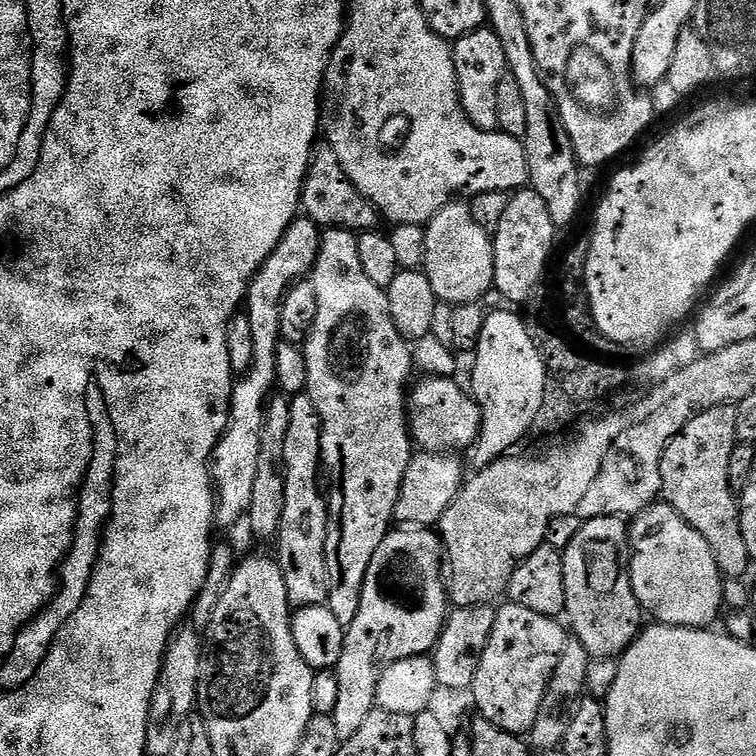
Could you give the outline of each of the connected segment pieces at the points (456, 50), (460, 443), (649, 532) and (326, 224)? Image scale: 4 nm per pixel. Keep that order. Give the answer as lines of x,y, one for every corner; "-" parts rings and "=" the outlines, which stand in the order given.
485,26
474,30
465,36
459,36
452,44
452,57
454,58
454,70
458,74
458,90
462,110
466,110
466,118
478,126
478,130
495,132
498,129
498,85
502,78
509,75
508,63
506,62
506,50
502,50
502,38
494,34
491,27
=
432,376
431,378
424,378
422,379
424,381
421,382
420,385
417,383
415,387
411,389
410,392
410,431
412,434
412,439
415,441
417,445
421,449
430,451
430,452
446,452
451,453
453,450
460,450
456,448
466,448
466,450
471,449
473,445
477,442
477,437
480,435
480,424
481,424
481,417
480,417
480,407
476,403
476,401
473,399
471,395
467,391
464,392
462,389
459,388
458,385
455,383
457,382
455,379
444,379
440,376
=
657,502
647,508
630,524
632,542
632,560
628,564
630,582
634,586
634,594
638,598
641,609
653,617
655,623
668,624
671,628
703,628
707,629
720,616
720,608
724,603
724,581
718,570
718,562
714,562
714,554
710,554
710,546
706,546
706,538
678,514
670,505
=
327,142
317,143
312,149
312,161
304,179
304,189
300,195
300,207
303,215
311,218
321,229
345,228
347,232
370,232
377,227
378,213
376,207
367,200
350,182
346,170
338,162
338,154

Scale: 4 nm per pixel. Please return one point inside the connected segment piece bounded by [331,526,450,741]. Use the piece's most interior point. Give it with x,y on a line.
404,607

